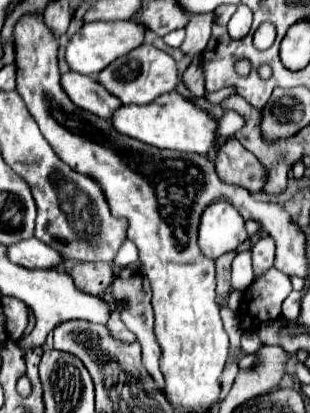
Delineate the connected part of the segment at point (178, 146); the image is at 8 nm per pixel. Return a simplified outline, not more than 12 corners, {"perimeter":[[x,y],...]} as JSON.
{"perimeter":[[177,92],[121,106],[119,134],[207,154],[217,122]]}

